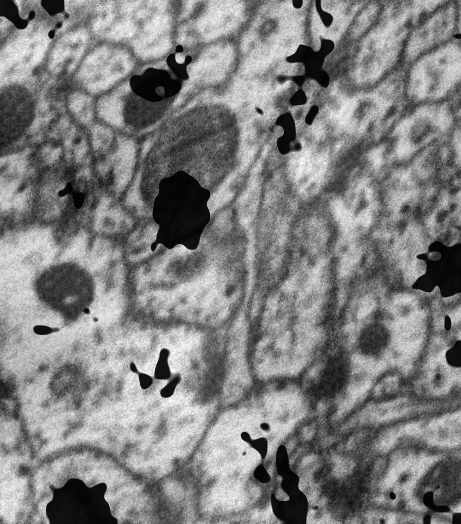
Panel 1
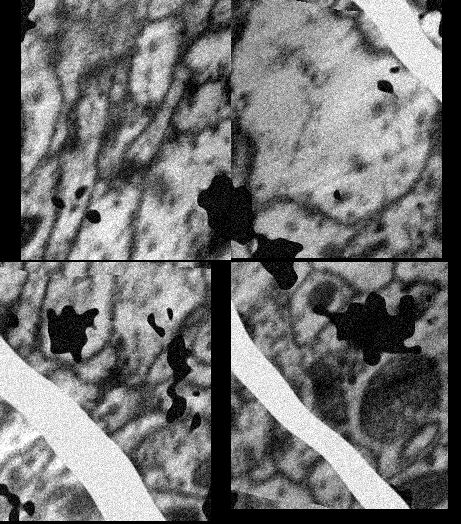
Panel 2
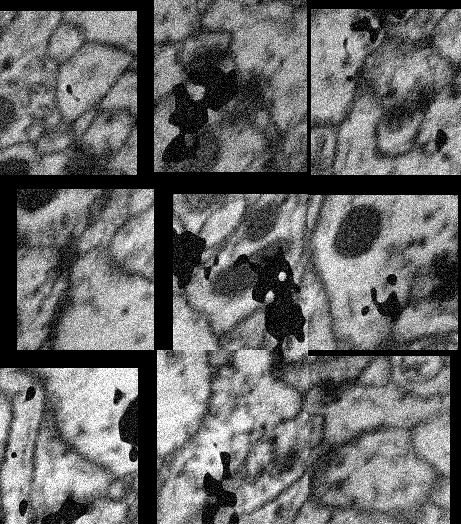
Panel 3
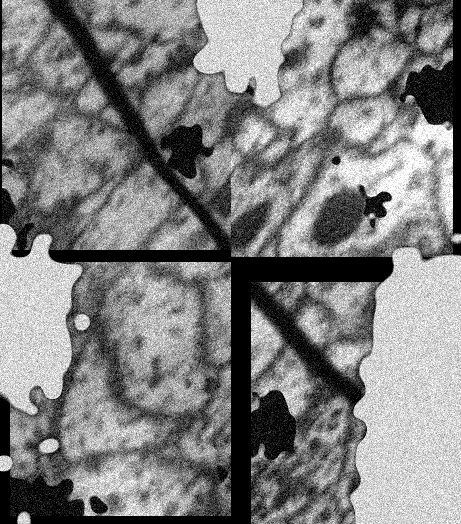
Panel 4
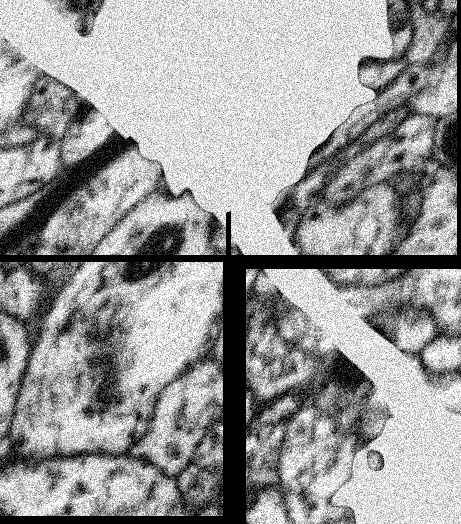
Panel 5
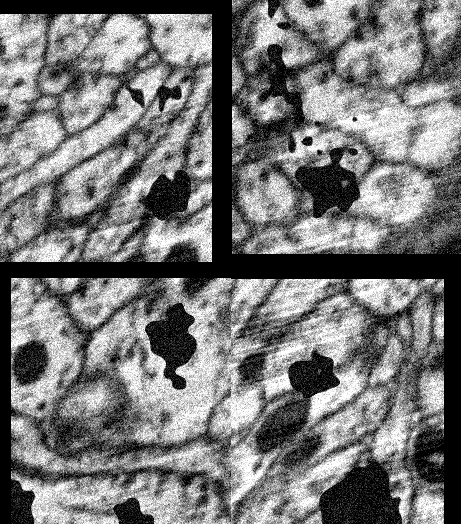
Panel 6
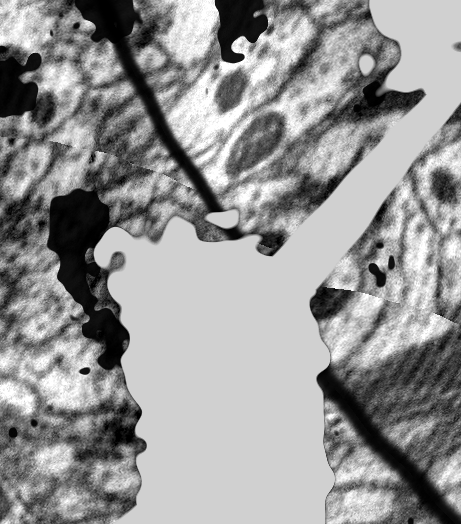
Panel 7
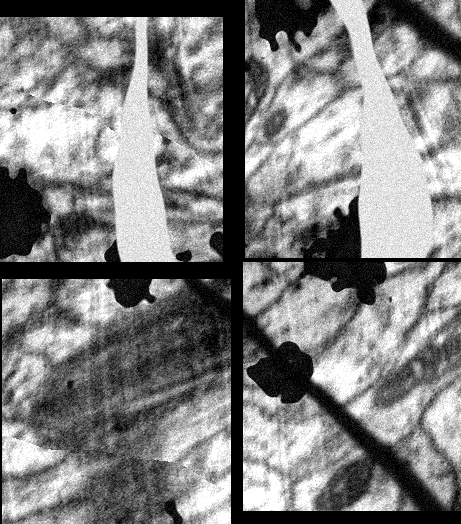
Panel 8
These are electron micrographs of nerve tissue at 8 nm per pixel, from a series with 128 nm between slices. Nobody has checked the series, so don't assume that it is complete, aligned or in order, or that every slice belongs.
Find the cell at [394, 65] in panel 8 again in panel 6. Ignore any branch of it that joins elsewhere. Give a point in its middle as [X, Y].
[91, 95]

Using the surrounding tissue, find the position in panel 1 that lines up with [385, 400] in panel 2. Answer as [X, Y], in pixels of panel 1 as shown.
[175, 162]

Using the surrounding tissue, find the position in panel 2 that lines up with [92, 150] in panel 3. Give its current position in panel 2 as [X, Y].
[321, 375]

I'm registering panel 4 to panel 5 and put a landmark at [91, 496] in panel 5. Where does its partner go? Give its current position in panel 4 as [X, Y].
[137, 484]

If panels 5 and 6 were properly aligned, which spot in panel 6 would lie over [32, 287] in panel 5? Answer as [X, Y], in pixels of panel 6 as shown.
[80, 308]

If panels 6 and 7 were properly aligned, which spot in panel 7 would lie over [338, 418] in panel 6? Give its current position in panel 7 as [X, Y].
[312, 133]

